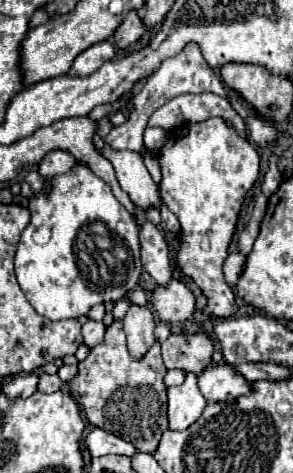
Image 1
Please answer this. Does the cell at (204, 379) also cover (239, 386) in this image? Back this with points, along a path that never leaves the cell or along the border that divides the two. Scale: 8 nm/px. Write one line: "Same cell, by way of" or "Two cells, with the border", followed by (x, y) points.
Same cell, by way of (227, 376)

